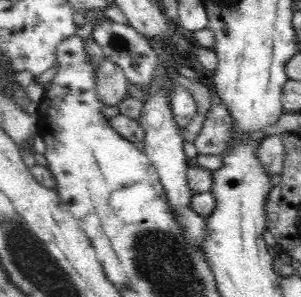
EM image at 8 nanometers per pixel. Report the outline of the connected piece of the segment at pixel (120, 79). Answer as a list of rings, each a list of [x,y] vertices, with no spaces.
[[[108,57],[95,69],[95,91],[102,105],[117,108],[123,97],[129,93],[127,76]]]

